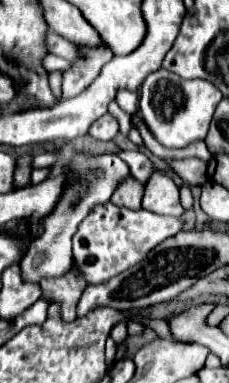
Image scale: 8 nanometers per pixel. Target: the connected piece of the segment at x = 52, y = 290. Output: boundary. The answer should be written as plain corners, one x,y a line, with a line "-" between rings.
71,264
71,268
59,278
41,280
43,298
49,298
51,302
61,302
61,316
65,322
71,322
77,318
77,302
85,290
85,286
87,286
87,282
77,272
75,264

